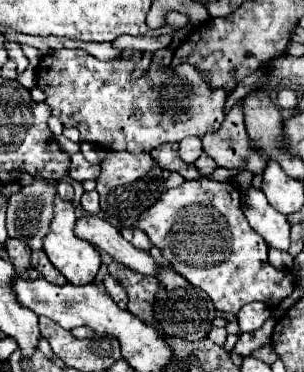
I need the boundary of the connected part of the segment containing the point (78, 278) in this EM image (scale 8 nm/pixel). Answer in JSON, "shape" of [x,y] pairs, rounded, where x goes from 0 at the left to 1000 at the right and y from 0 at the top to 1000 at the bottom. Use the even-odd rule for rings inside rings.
{"shape":[[[181,530],[174,540],[174,589],[161,599],[161,626],[141,637],[141,675],[155,680],[161,702],[220,745],[227,761],[240,766],[286,766],[313,750],[319,728],[326,728],[326,712],[332,712],[332,691],[326,691],[326,675],[280,642],[260,642],[247,632],[247,594],[253,594],[253,578],[247,578],[247,562],[234,546],[220,540],[201,540],[194,530]]]}

